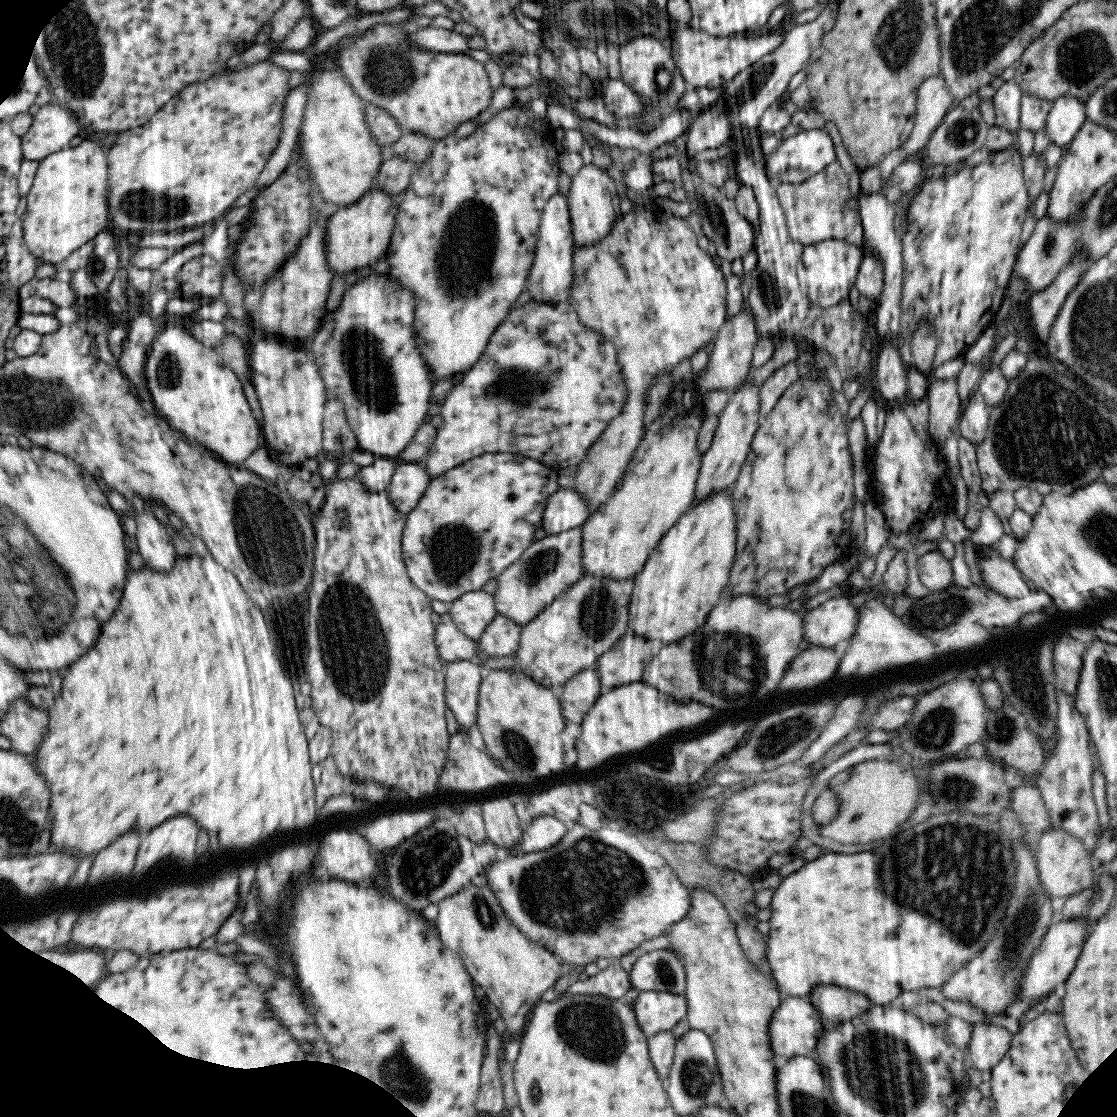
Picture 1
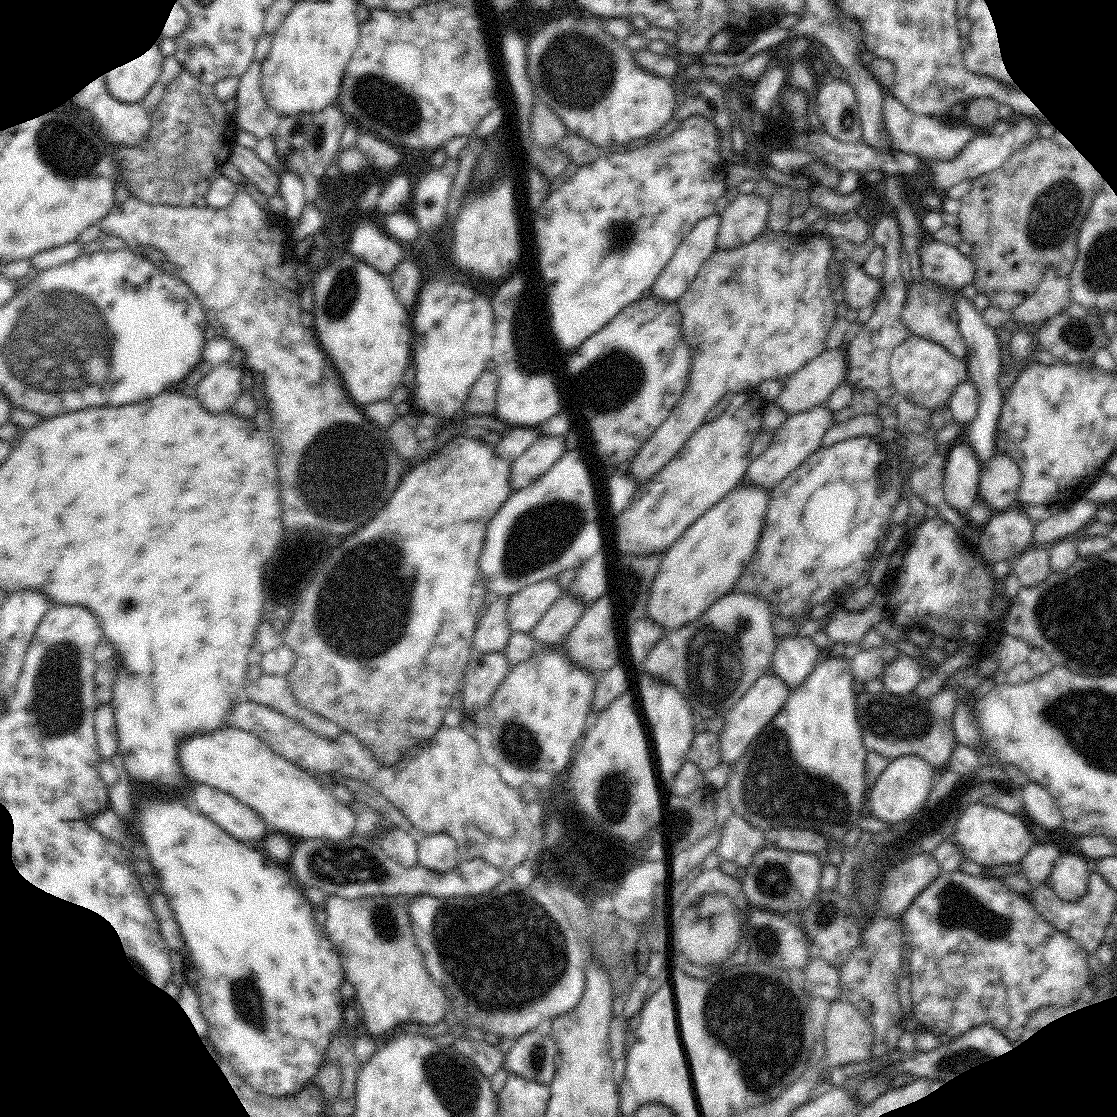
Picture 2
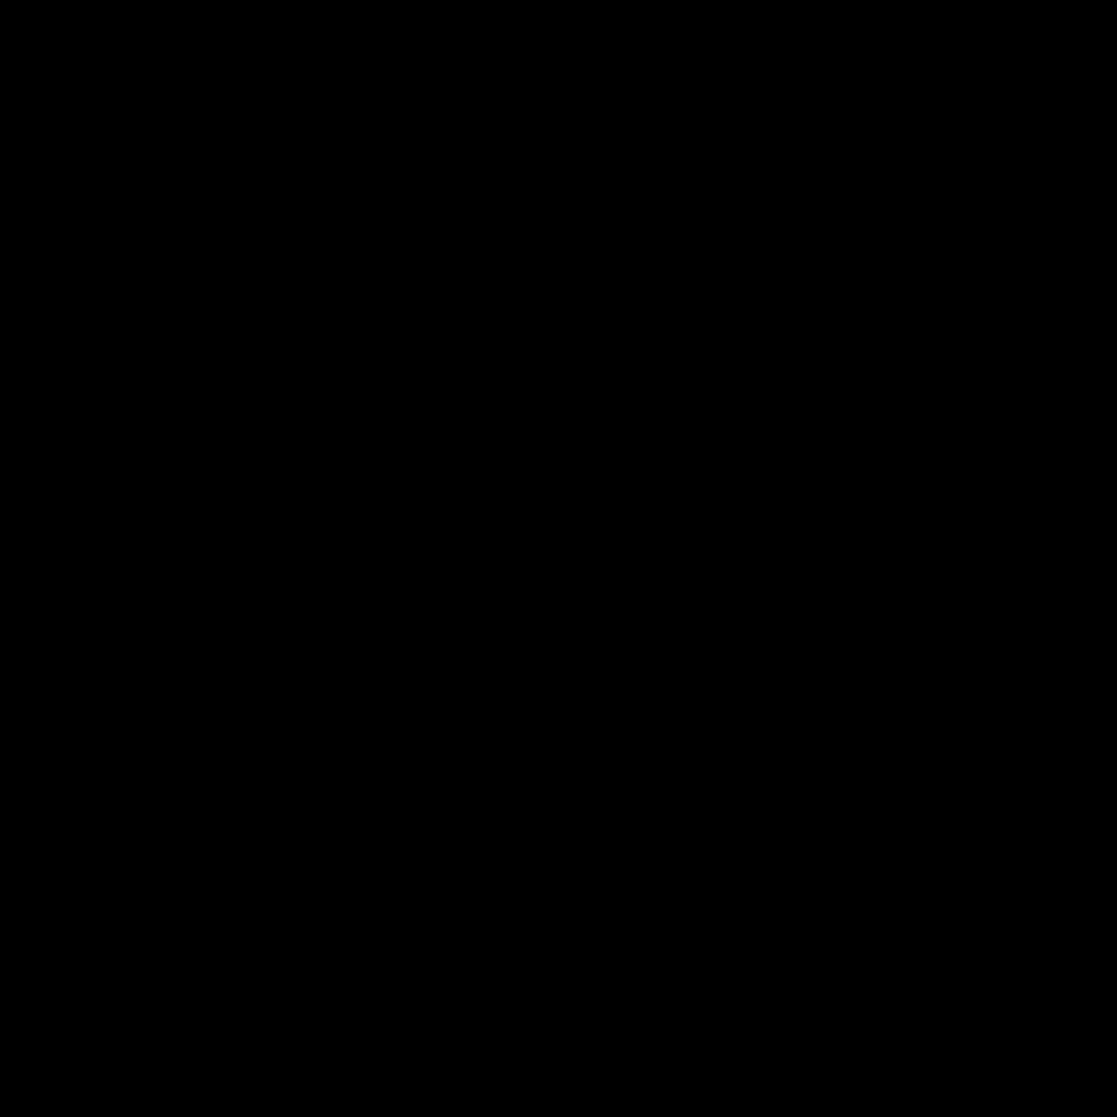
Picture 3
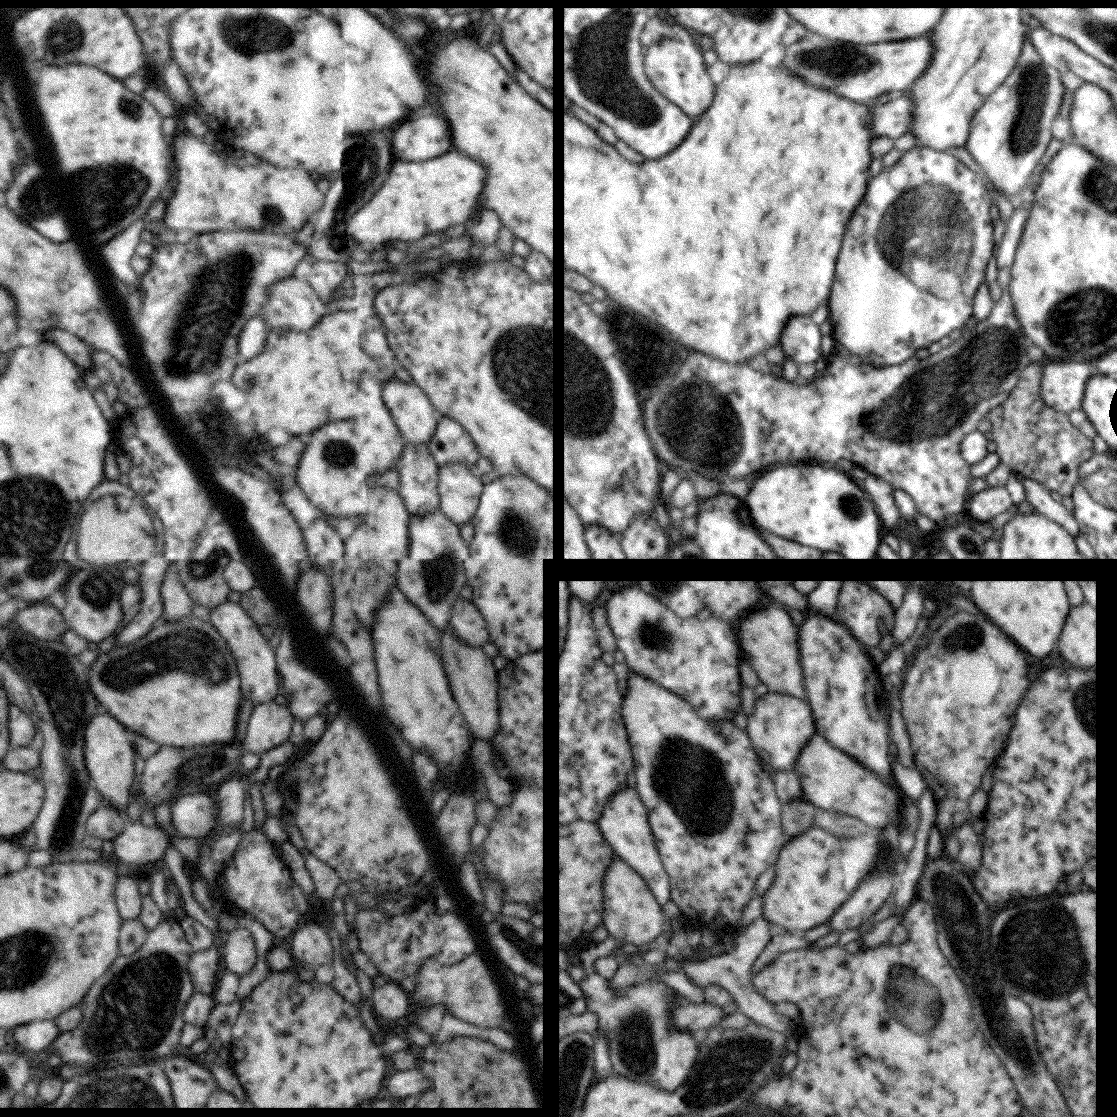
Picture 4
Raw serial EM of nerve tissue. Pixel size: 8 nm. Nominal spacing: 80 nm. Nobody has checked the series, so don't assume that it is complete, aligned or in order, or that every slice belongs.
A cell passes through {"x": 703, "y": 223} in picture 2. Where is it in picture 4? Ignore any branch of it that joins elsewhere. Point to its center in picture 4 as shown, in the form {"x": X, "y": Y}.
{"x": 623, "y": 823}

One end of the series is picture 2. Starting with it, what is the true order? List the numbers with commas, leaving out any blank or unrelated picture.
2, 1, 4

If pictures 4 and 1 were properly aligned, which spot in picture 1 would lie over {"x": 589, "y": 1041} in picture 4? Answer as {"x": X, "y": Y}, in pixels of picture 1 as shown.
{"x": 689, "y": 132}

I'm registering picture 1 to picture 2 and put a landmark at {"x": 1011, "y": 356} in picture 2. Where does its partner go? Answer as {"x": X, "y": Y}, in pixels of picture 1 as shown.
{"x": 908, "y": 203}

